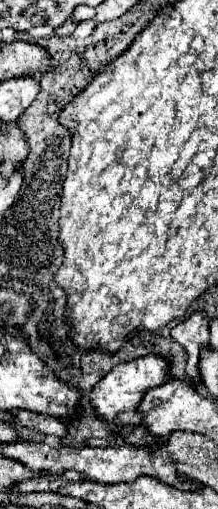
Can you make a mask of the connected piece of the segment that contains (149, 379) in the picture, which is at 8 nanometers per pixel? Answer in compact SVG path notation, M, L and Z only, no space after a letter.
M154 355L116 365L110 373L106 373L106 377L102 377L102 381L98 381L98 385L94 385L94 389L90 393L90 405L94 407L96 415L102 421L106 421L114 427L140 425L140 417L138 417L136 409L138 409L142 395L148 389L158 387L166 375L168 375L168 361L162 357L154 357Z

